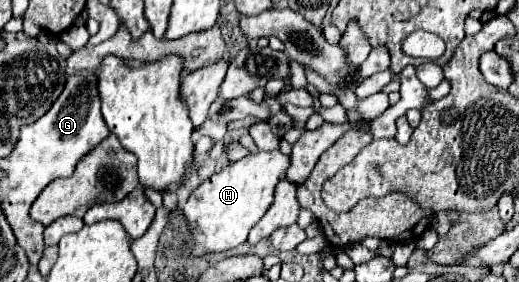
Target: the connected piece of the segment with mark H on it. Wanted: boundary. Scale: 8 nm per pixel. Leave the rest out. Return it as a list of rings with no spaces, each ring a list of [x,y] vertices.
[[[280,150],[256,152],[228,164],[222,172],[202,182],[190,194],[188,202],[182,208],[182,214],[188,222],[188,232],[192,236],[192,248],[186,250],[186,254],[198,258],[204,254],[226,252],[240,246],[248,238],[252,226],[256,226],[256,222],[272,204],[274,188],[286,174],[288,166],[290,158],[284,156]]]

